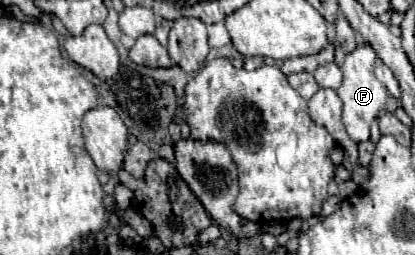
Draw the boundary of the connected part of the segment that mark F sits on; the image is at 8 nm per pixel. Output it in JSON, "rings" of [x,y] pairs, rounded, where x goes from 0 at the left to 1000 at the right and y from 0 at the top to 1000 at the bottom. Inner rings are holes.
{"rings":[[[865,173],[851,204],[831,220],[831,243],[822,259],[827,275],[827,329],[812,353],[817,384],[827,392],[827,486],[836,502],[836,525],[851,557],[884,557],[889,549],[889,494],[908,463],[908,447],[928,424],[933,400],[933,353],[928,337],[904,306],[904,235],[908,204],[889,173]]]}

